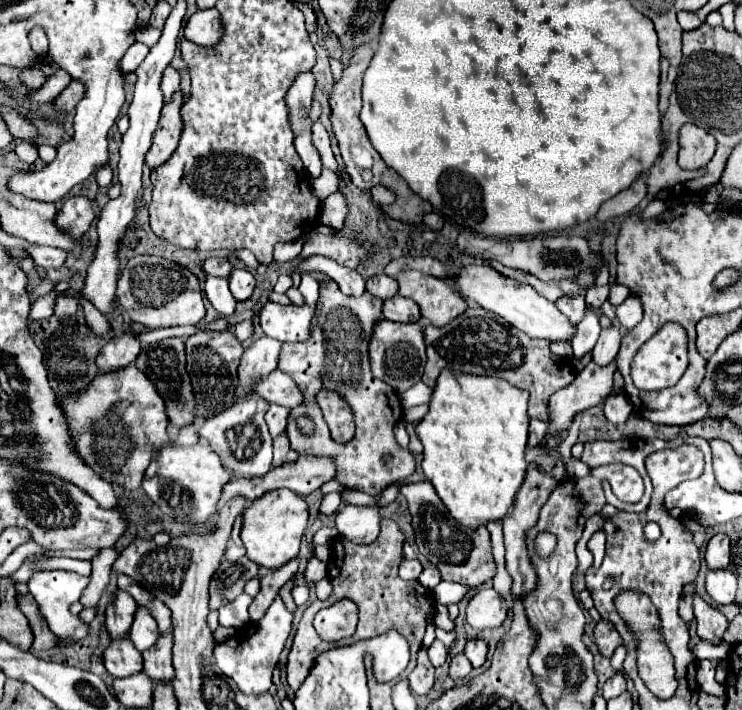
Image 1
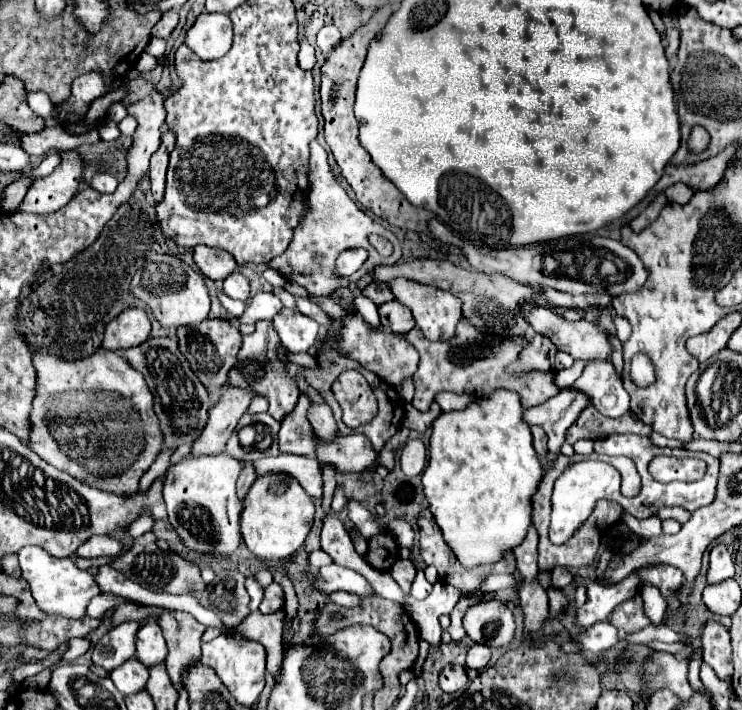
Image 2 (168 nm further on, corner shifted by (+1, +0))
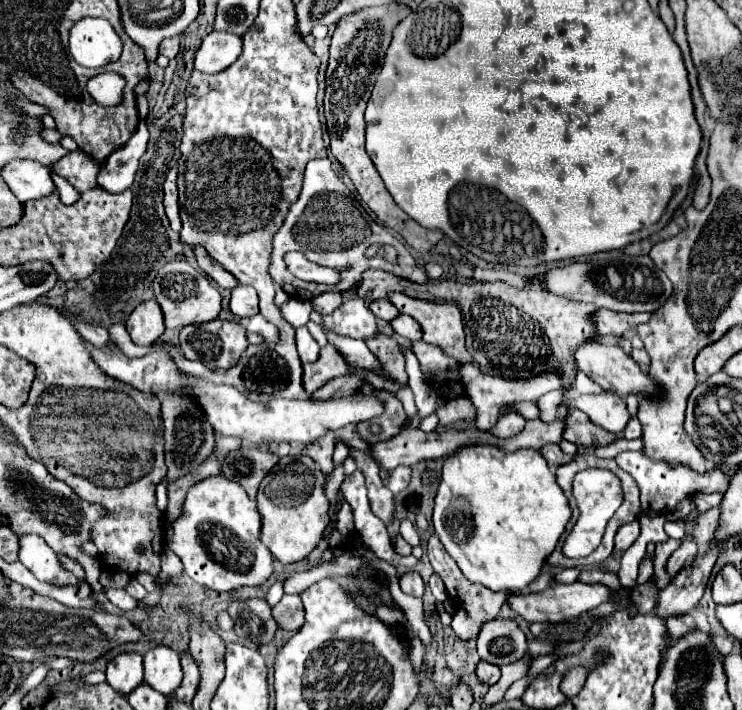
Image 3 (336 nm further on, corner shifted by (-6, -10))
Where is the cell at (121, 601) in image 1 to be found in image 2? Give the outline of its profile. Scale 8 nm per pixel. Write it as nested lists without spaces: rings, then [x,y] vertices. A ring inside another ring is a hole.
[[[127,621],[117,627],[113,627],[107,635],[99,639],[99,643],[93,649],[93,663],[101,665],[107,671],[117,669],[125,661],[135,657],[135,635],[137,635],[139,623]]]

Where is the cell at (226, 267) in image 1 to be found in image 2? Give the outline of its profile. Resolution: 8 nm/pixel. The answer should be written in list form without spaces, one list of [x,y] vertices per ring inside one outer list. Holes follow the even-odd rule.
[[[205,245],[193,247],[193,261],[197,263],[203,275],[207,275],[217,283],[221,283],[225,277],[229,277],[237,269],[237,263],[233,261],[233,257],[229,257],[229,253],[219,249],[209,249]]]

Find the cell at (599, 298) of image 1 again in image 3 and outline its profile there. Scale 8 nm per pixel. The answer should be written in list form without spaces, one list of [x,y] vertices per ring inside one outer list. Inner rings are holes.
[[[466,363],[466,365],[460,367],[460,375],[462,375],[462,381],[464,381],[466,395],[472,399],[472,403],[476,407],[476,425],[478,425],[480,431],[490,429],[492,423],[496,423],[502,405],[514,403],[514,401],[536,401],[544,393],[562,387],[560,371],[546,371],[544,375],[534,375],[532,379],[502,379],[498,375],[482,373],[474,363]]]

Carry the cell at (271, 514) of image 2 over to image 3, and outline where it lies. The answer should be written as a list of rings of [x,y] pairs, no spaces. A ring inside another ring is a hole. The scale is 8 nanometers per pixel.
[[[288,455],[264,477],[258,489],[258,511],[262,515],[260,541],[272,557],[284,565],[306,559],[322,539],[328,527],[328,499],[322,493],[324,475],[310,457]]]

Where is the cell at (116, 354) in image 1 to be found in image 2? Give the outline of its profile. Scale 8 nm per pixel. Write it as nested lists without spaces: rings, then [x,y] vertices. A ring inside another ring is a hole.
[[[129,307],[121,311],[105,329],[103,349],[119,351],[133,345],[141,345],[151,331],[149,315],[139,307]]]

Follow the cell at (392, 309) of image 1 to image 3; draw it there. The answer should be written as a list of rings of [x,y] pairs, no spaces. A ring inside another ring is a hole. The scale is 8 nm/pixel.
[[[398,315],[396,319],[390,321],[390,325],[392,325],[392,329],[394,329],[398,335],[406,337],[408,341],[422,339],[422,335],[420,335],[420,325],[418,325],[416,319],[412,319],[410,315]]]

